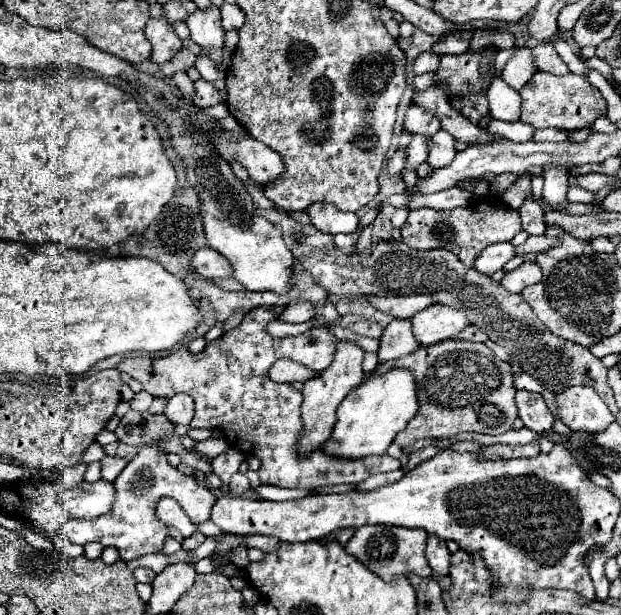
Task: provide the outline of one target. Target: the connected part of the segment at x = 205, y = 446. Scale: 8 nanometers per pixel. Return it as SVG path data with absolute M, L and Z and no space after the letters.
M209 438L209 440L197 442L197 446L195 446L195 450L201 452L203 456L207 456L207 458L215 458L219 452L223 452L227 448L229 448L229 444L227 444L225 438L213 438L213 440Z

